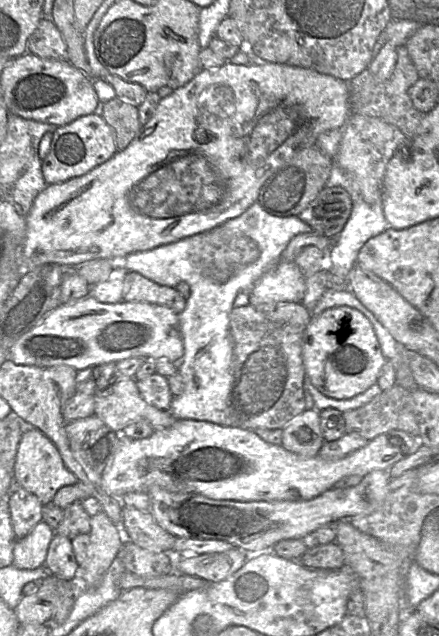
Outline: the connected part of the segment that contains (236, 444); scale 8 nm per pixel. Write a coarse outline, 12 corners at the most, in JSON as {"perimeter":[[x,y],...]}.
{"perimeter":[[176,419],[121,439],[100,488],[304,501],[422,445],[391,430],[335,460]]}

